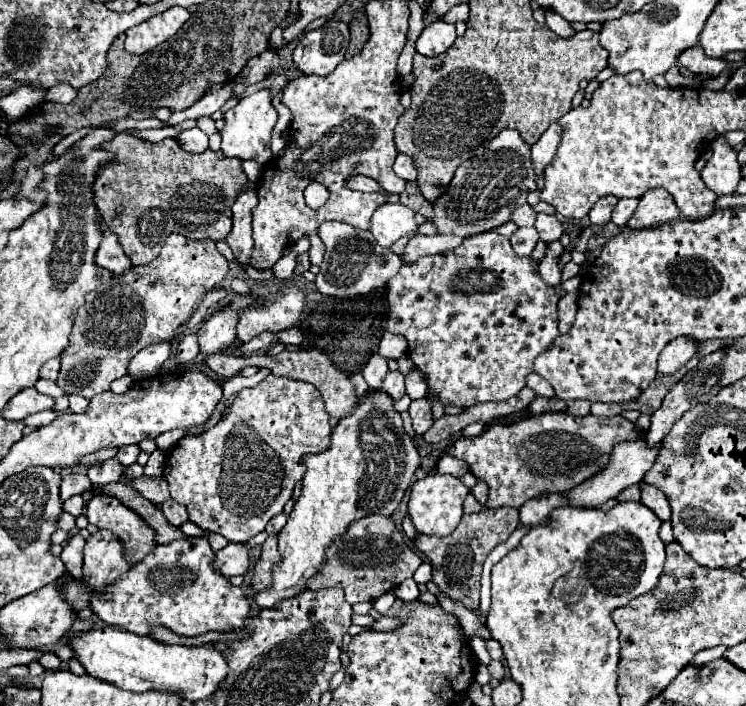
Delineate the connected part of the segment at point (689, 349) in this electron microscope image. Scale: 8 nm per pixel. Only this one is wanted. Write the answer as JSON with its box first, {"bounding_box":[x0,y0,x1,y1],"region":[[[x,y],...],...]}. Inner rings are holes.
{"bounding_box":[658,336,698,374],"region":[[[680,336],[672,340],[658,358],[658,374],[672,374],[678,368],[682,368],[698,350],[698,342],[694,342],[688,336]]]}

